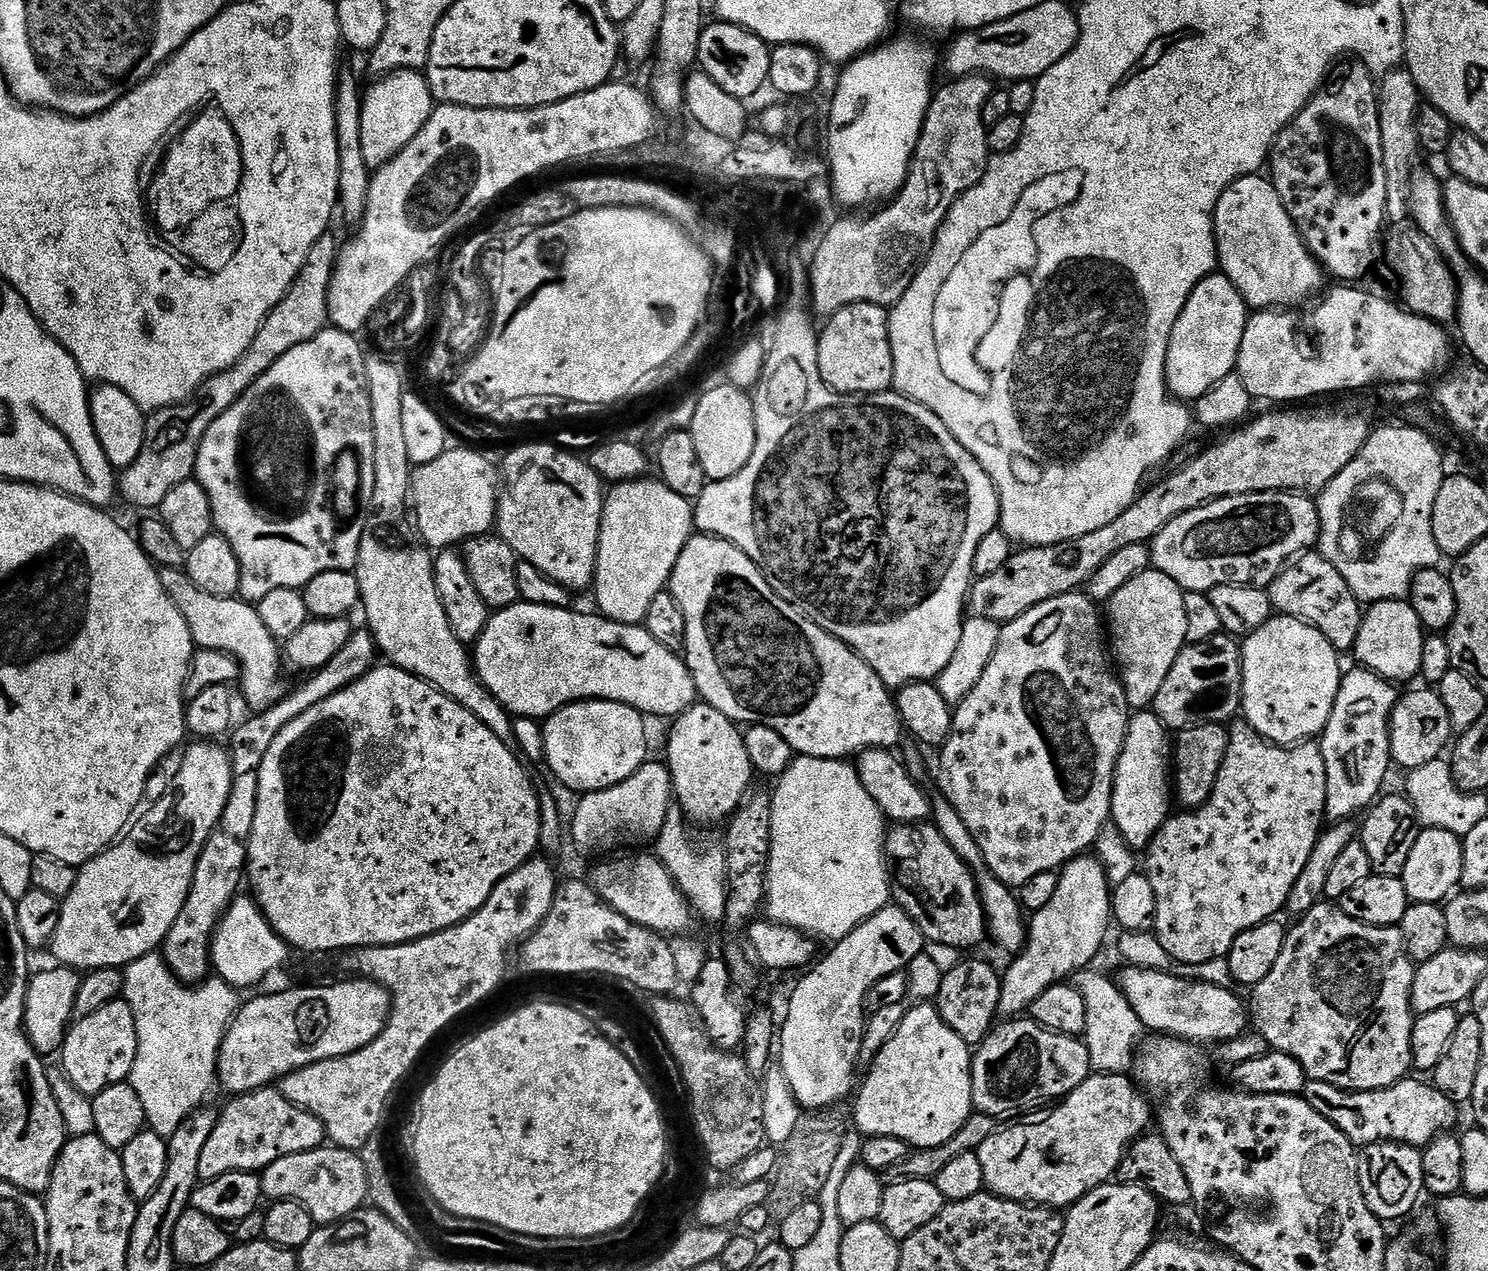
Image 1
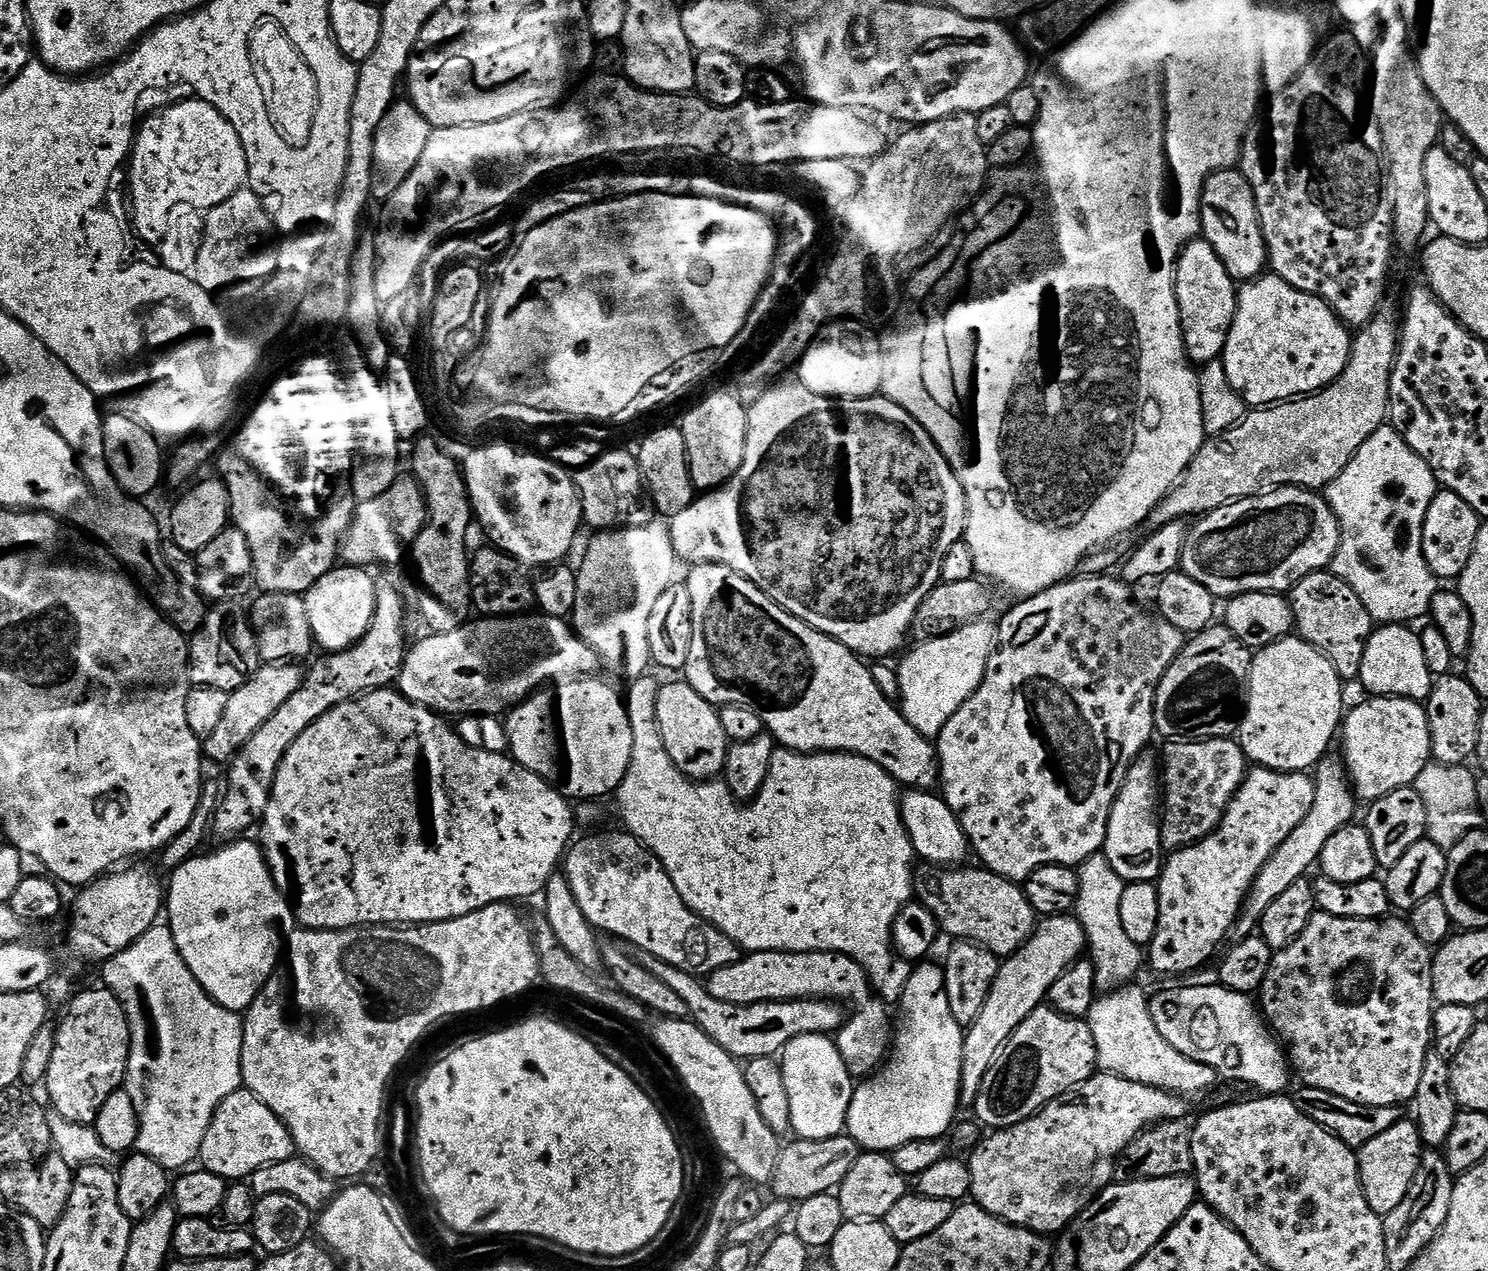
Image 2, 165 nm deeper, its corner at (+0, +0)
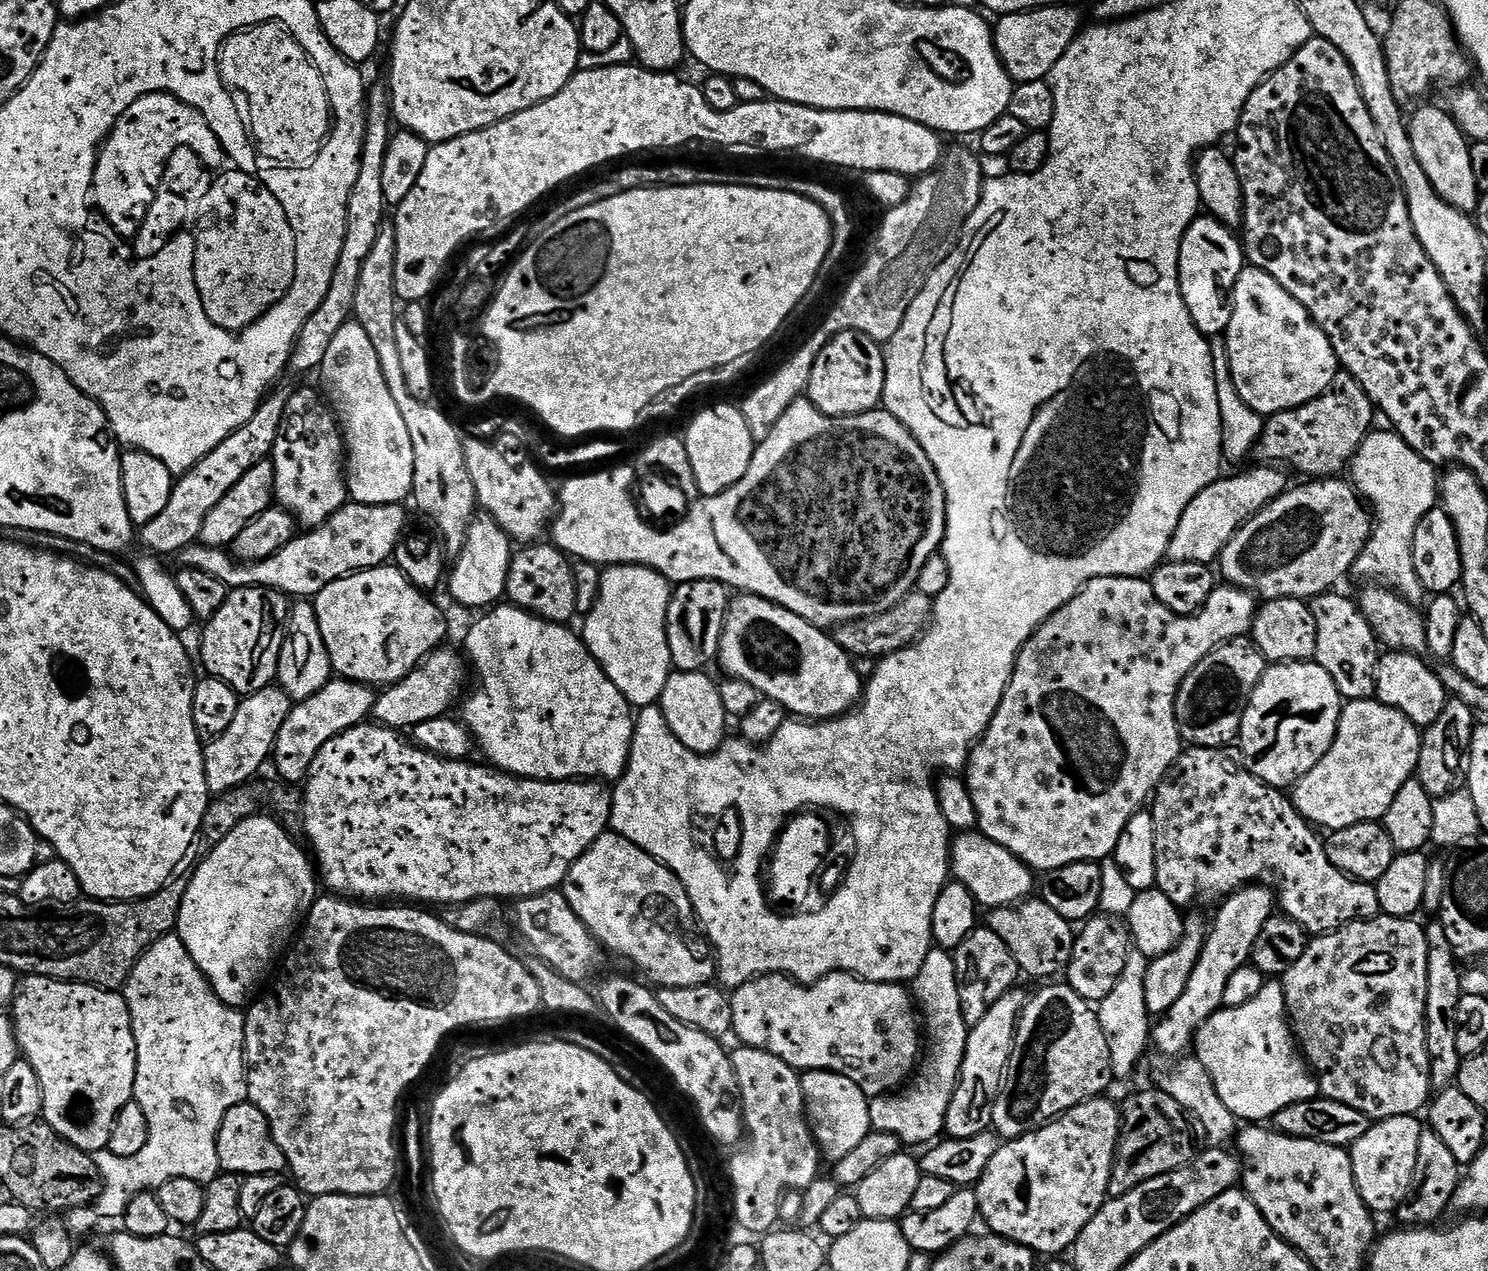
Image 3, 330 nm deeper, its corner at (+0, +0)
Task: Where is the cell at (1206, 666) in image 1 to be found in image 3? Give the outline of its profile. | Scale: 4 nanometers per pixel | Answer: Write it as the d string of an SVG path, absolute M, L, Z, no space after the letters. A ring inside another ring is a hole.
M1251 639L1228 640L1206 654L1176 692L1176 721L1180 739L1193 748L1228 748L1240 739L1242 718L1252 692L1266 667L1262 653Z

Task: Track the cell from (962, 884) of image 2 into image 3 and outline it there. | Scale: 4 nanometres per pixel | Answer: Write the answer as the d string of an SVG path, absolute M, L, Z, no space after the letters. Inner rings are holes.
M1029 898L1014 904L1010 908L993 908L987 913L986 926L998 934L1014 954L1014 962L1018 962L1021 973L1025 977L1037 976L1047 981L1065 971L1070 962L1072 947L1076 941L1073 925L1062 914L1056 913L1051 906L1039 898ZM1047 976L1052 976L1048 977Z

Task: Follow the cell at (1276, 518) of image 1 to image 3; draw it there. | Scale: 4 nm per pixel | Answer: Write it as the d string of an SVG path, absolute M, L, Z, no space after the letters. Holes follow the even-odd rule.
M1316 478L1300 483L1304 484L1289 487L1274 502L1258 510L1220 551L1218 572L1231 587L1246 590L1261 601L1294 598L1308 602L1313 596L1333 591L1339 585L1336 583L1353 571L1358 554L1362 554L1372 533L1373 517L1365 501L1344 478Z

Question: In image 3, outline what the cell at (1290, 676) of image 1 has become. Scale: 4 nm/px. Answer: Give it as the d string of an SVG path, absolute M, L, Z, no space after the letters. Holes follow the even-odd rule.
M1303 660L1265 667L1240 727L1238 749L1244 768L1271 788L1284 790L1296 785L1330 750L1341 707L1338 686L1320 664Z

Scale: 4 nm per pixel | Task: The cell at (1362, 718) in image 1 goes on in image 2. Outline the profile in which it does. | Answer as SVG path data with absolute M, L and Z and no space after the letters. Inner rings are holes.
M1339 755L1324 756L1314 769L1314 779L1316 782L1314 806L1310 806L1310 814L1306 814L1302 823L1290 833L1290 838L1282 842L1282 846L1274 852L1266 866L1260 871L1255 883L1252 884L1252 891L1249 892L1248 899L1244 902L1242 915L1237 920L1234 929L1235 935L1238 934L1237 937L1253 935L1257 931L1262 914L1266 914L1266 906L1270 906L1270 902L1274 902L1278 894L1290 890L1294 882L1305 879L1309 875L1308 871L1317 867L1322 854L1322 846L1326 846L1326 842L1334 834L1338 834L1342 826L1351 824L1357 819L1358 797L1348 775L1348 765Z

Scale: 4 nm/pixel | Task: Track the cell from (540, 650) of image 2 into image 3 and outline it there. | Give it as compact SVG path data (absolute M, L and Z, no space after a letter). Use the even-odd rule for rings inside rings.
M448 647L437 648L429 656L424 657L414 670L410 670L406 678L402 678L396 684L387 685L376 697L371 719L384 728L411 730L418 726L418 722L430 722L430 718L449 715L453 711L452 703L456 699L457 703L465 691L466 660L459 651L456 653L454 649Z

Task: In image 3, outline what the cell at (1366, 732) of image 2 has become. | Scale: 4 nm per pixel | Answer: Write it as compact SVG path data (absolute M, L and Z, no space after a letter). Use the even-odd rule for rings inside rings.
M1373 698L1370 700L1350 700L1341 707L1340 721L1338 722L1338 730L1334 742L1330 746L1330 750L1326 750L1324 757L1318 762L1318 766L1314 766L1314 770L1310 770L1310 774L1306 774L1291 789L1290 799L1296 807L1296 813L1303 820L1308 821L1309 825L1315 826L1317 829L1323 830L1328 828L1329 833L1342 830L1346 826L1354 826L1355 824L1370 824L1373 822L1383 821L1386 810L1390 810L1390 802L1394 802L1394 794L1398 794L1398 790L1402 790L1402 786L1408 780L1413 779L1416 767L1418 766L1418 758L1420 757L1420 742L1422 739L1421 729L1416 727L1414 722L1410 722L1410 718L1406 718L1406 714L1402 714L1398 710L1394 710L1390 706L1381 704L1379 700Z

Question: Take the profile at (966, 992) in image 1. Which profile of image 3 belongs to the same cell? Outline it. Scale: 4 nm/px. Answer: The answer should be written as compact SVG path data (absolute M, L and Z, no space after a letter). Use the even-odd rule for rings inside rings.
M977 926L956 947L954 966L958 974L958 1002L962 1002L962 1018L970 1026L982 1022L990 1006L994 1006L1002 994L1013 991L1017 987L1016 979L1022 976L1018 962L1014 962L1014 954L1010 954L1010 948L987 926Z

